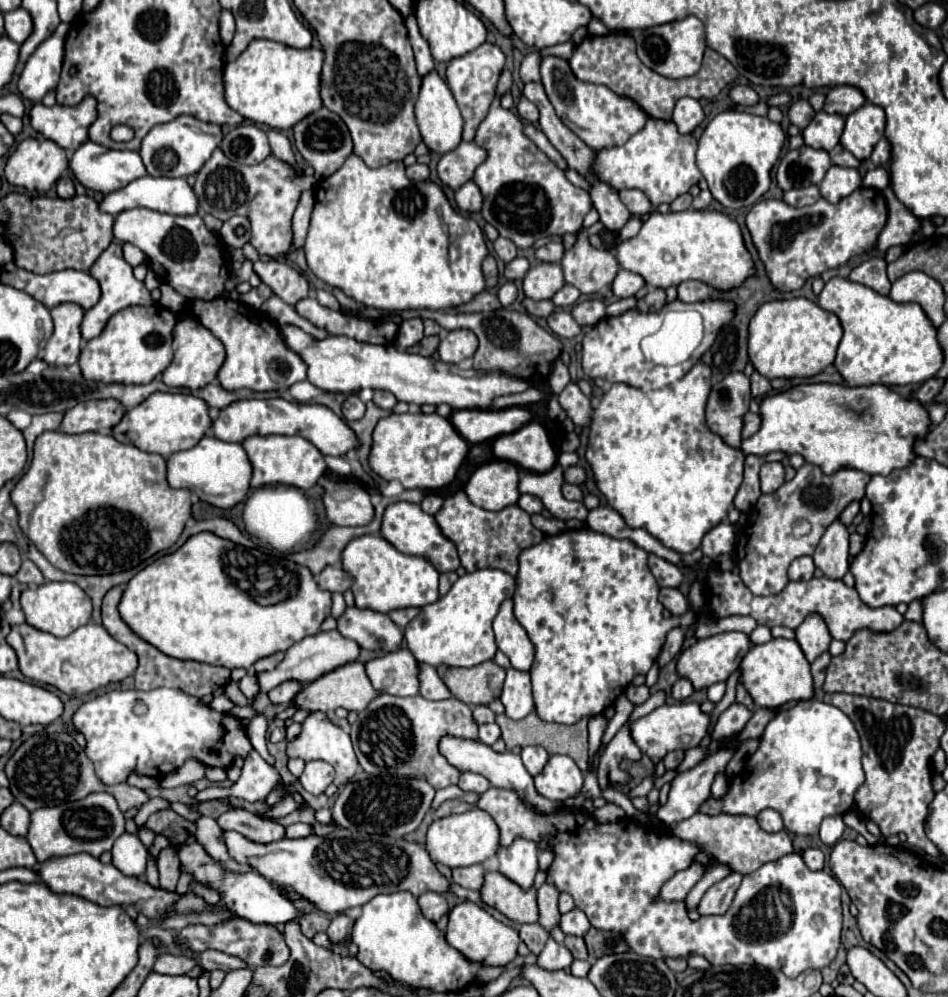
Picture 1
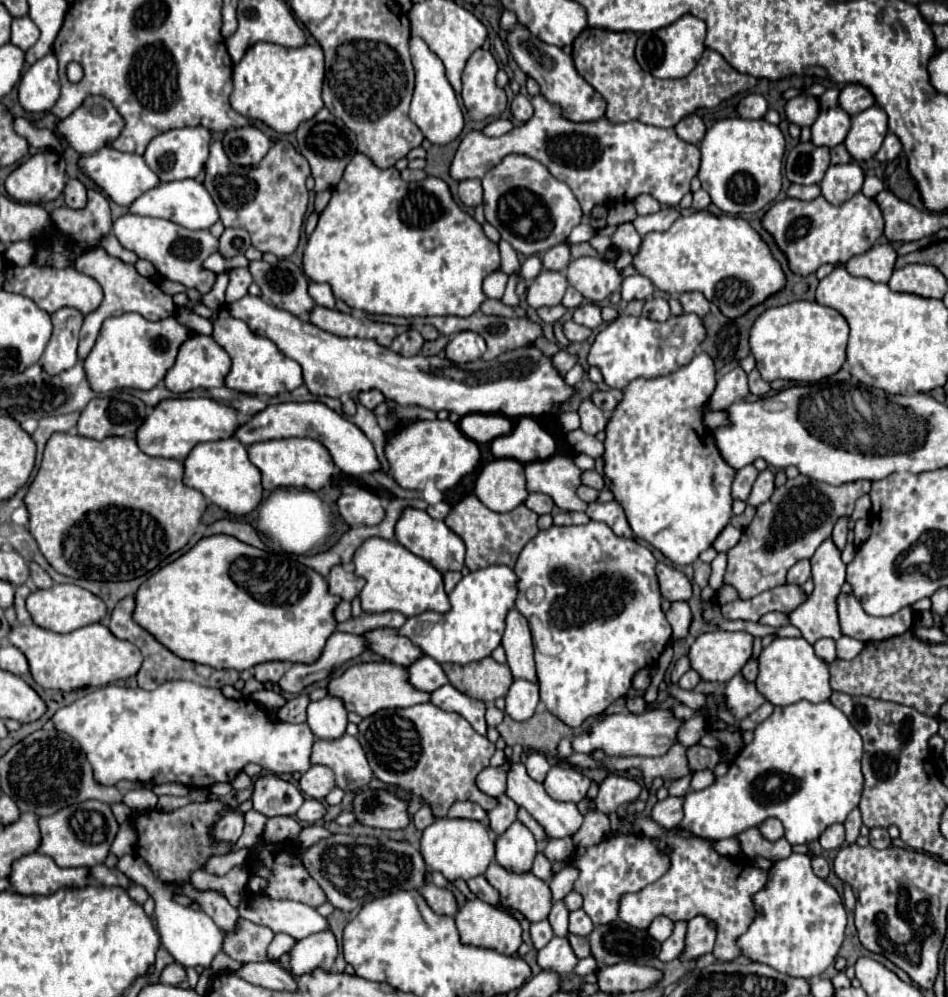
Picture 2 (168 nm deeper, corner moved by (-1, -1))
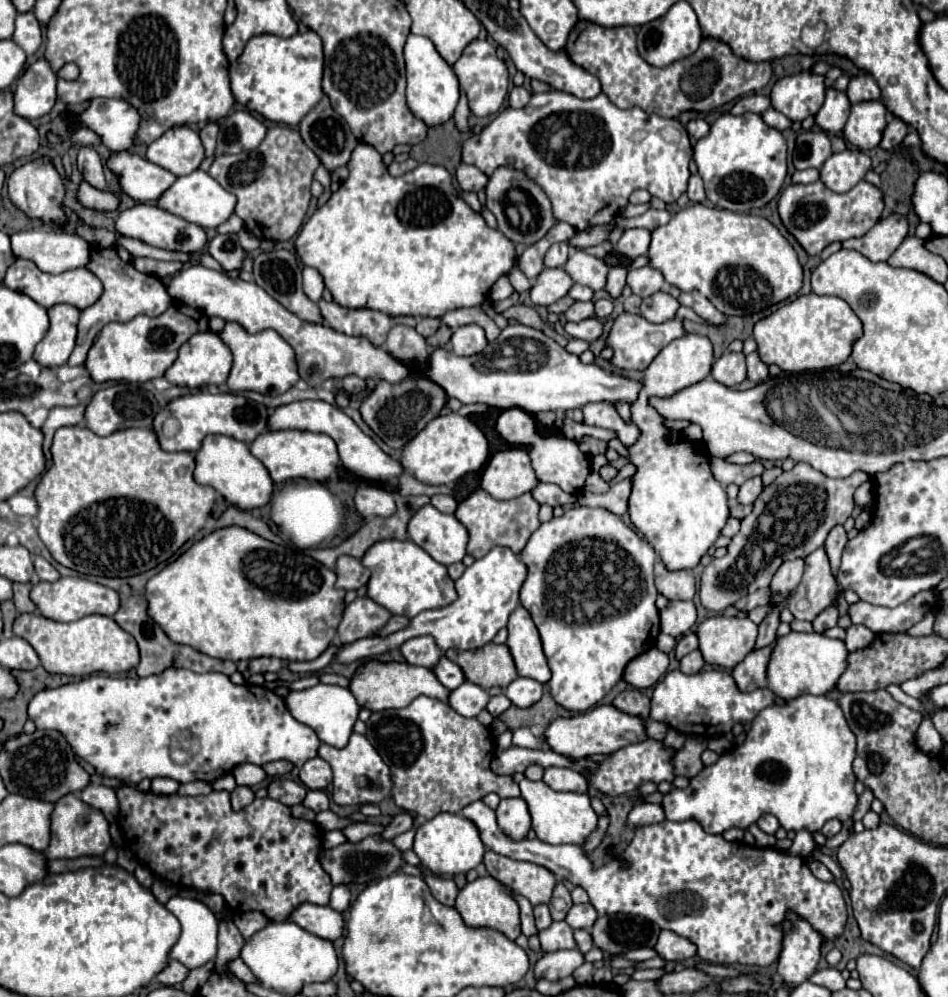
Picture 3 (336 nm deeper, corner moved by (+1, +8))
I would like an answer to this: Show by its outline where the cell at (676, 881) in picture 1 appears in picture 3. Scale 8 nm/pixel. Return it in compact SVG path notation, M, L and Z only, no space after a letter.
M475 801L467 805L461 813L469 821L473 821L487 849L499 855L507 855L511 859L529 861L547 867L559 879L567 879L573 885L583 887L589 893L589 901L599 915L615 915L615 913L639 915L643 919L653 921L661 929L687 937L697 947L697 957L707 963L725 963L725 965L741 963L741 965L769 967L779 959L783 947L781 923L785 921L787 911L805 919L823 937L823 943L837 939L845 931L847 907L843 901L843 891L835 883L819 881L809 871L807 861L803 857L789 855L787 851L779 851L775 847L761 849L737 841L725 841L721 835L705 833L703 827L693 819L681 823L665 819L655 825L639 827L639 831L635 833L633 841L623 851L623 855L601 867L593 867L591 859L579 845L549 845L549 843L541 843L539 839L513 841L499 829L495 821L495 811L487 807L483 801Z

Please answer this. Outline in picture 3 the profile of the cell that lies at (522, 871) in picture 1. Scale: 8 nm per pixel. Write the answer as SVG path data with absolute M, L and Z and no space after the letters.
M521 797L513 799L501 799L497 811L497 823L499 827L511 837L511 839L525 839L527 831L531 829L531 815L527 811L527 803Z

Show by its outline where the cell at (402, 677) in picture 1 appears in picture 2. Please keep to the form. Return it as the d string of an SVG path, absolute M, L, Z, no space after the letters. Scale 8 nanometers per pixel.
M421 656L419 660L411 662L405 670L409 684L421 692L431 692L449 682L439 662L435 662L431 656Z

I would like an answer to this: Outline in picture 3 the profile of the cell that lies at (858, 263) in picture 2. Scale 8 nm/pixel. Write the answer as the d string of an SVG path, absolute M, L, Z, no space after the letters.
M891 213L889 217L879 219L865 235L843 241L843 247L857 249L871 261L887 261L889 255L907 237L907 229L909 229L907 219L899 213Z

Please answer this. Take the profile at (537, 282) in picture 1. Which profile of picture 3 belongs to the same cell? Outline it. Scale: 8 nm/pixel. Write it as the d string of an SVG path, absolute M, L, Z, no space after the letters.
M543 269L531 287L531 301L535 305L551 305L565 297L573 287L573 279L565 269Z

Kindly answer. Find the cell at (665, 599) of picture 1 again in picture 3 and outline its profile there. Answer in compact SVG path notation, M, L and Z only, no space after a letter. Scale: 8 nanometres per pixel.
M669 601L661 611L661 631L673 637L681 637L695 625L697 611L693 601Z

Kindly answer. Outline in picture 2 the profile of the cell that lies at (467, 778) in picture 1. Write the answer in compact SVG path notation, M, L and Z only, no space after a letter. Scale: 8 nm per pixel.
M493 766L485 768L477 776L477 788L493 798L505 794L505 788L507 788L505 786L505 770L501 766L499 768L493 768Z

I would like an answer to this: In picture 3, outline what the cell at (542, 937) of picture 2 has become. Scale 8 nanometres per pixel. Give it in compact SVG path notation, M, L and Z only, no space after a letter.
M535 905L535 921L537 921L539 931L547 929L547 927L553 923L553 919L551 919L551 915L549 915L549 907L547 907L547 905Z

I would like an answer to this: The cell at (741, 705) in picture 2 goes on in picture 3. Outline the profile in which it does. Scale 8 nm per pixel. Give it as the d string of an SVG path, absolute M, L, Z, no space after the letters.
M775 643L761 647L761 649L753 649L735 669L733 669L733 677L735 683L741 691L755 691L761 687L767 687L767 663L771 659Z

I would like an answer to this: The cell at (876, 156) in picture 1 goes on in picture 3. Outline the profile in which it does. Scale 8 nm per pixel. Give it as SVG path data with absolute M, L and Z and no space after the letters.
M893 117L889 123L887 123L887 127L885 127L885 133L883 133L883 141L881 141L881 145L879 147L883 147L883 149L895 149L903 139L905 139L905 135L907 135L907 125L899 119L899 117Z

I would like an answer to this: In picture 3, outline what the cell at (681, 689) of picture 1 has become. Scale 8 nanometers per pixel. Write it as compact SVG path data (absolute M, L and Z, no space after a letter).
M695 649L695 651L691 651L689 655L685 655L683 659L681 659L681 671L683 673L697 673L697 671L701 671L705 667L705 661L703 661L703 655L701 655L701 651L699 649Z

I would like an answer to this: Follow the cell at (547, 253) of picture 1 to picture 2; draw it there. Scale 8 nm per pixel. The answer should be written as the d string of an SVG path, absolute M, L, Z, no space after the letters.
M557 244L553 248L549 248L543 256L541 256L541 262L543 262L543 268L547 270L565 270L567 264L571 262L571 254L569 254L569 246L567 244Z

